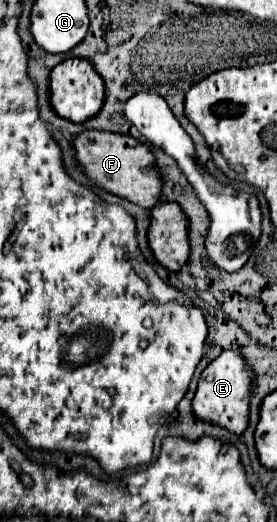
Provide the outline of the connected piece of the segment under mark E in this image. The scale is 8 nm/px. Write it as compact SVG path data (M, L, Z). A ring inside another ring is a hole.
M223 352L213 362L207 364L207 368L201 372L197 382L197 392L193 398L193 414L201 422L217 424L225 428L231 434L241 434L247 428L247 414L249 414L249 392L251 392L253 372L247 368L243 356L237 352ZM205 406L209 406L209 420L201 418L201 412L205 412Z

